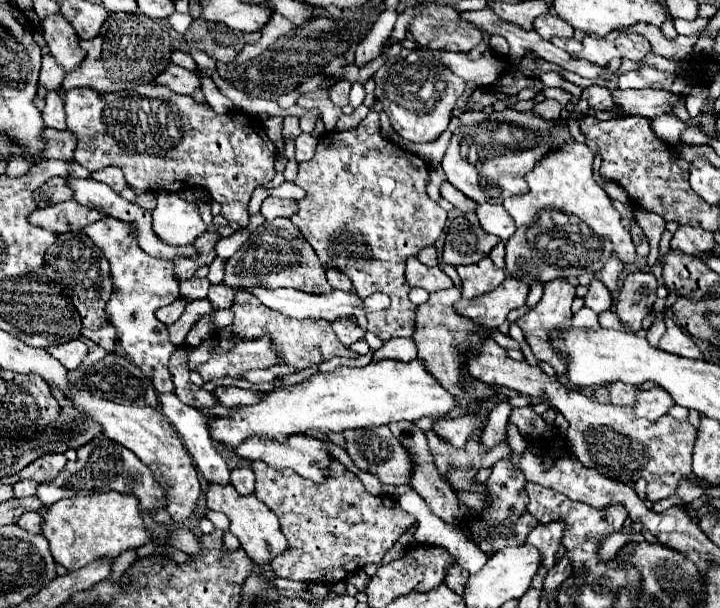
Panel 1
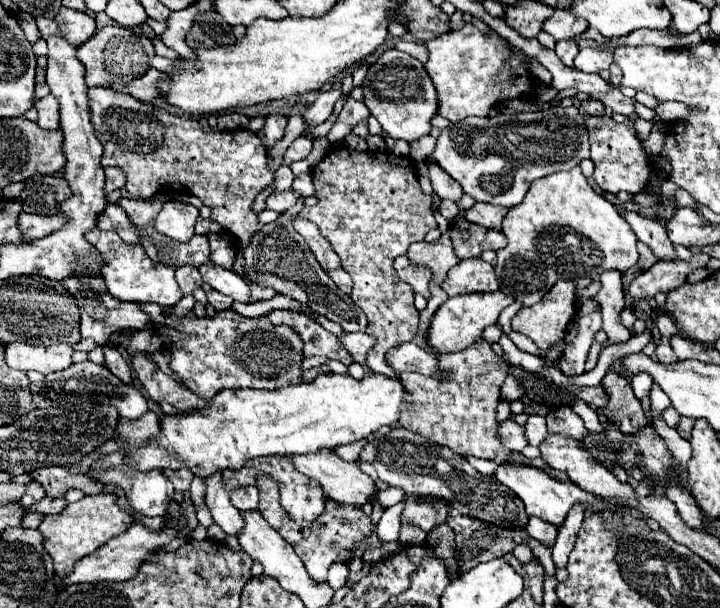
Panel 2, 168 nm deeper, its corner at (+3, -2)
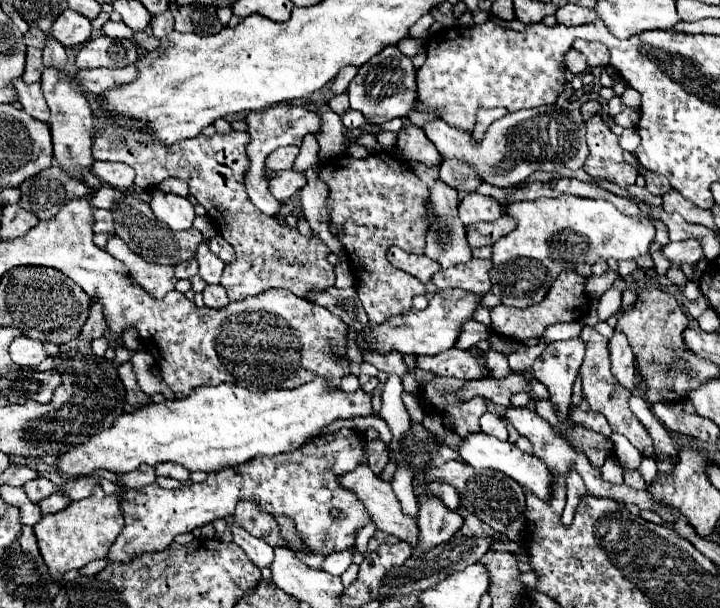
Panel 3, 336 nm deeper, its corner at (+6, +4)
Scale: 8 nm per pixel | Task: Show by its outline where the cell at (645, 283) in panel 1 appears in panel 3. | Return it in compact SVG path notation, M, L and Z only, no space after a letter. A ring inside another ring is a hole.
M688 239L682 243L670 243L664 249L666 259L670 259L672 265L696 265L700 259L704 259L704 251L696 239Z

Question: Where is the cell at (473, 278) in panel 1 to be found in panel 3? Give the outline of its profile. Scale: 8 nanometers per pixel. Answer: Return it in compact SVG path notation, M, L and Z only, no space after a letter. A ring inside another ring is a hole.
M470 259L468 263L460 263L460 265L454 265L450 269L444 269L444 271L438 271L434 275L434 285L438 289L464 289L464 291L470 291L470 293L488 293L490 291L490 277L488 277L488 271L492 267L492 261L488 259Z

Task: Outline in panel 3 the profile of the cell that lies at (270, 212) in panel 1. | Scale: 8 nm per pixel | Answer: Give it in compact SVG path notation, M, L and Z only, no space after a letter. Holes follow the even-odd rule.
M294 169L278 171L278 173L274 173L274 177L270 179L270 193L272 193L278 201L286 201L286 199L294 197L304 185L306 185L304 173L294 171Z

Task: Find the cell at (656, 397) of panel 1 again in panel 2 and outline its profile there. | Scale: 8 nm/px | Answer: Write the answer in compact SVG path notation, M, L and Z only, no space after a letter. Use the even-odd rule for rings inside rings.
M609 371L603 377L601 385L609 393L609 403L607 407L603 407L603 413L609 421L617 423L617 427L623 433L637 433L641 427L647 425L643 405L633 395L633 389L627 377L619 375L617 371Z

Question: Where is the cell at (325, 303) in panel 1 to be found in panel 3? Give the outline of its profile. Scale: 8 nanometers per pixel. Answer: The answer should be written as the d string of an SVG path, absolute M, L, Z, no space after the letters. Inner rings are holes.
M202 241L202 243L198 245L196 259L198 259L198 263L200 263L200 277L202 277L206 283L220 283L224 263L210 251L208 243Z

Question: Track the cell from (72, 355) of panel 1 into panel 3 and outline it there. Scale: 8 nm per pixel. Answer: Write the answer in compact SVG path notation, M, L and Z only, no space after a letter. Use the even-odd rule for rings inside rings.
M22 335L10 343L10 357L20 367L32 367L32 365L42 363L48 355L40 341Z

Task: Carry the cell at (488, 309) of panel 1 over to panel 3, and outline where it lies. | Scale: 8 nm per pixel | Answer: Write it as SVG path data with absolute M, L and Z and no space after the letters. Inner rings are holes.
M446 289L432 295L428 307L424 311L410 309L406 315L398 315L390 319L390 323L382 323L382 327L366 327L358 333L356 345L362 351L378 351L386 355L386 351L398 351L400 355L438 355L446 349L452 349L458 335L460 325L472 319L472 313L478 309L480 295L464 293L462 289Z

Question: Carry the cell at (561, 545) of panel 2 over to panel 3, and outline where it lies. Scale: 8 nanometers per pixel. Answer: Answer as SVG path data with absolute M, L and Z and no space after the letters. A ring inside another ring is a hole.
M570 471L570 475L566 477L566 489L568 489L568 501L566 501L566 509L562 515L562 523L570 525L574 519L576 505L578 505L580 497L586 493L586 485L582 483L582 477L578 475L578 471Z

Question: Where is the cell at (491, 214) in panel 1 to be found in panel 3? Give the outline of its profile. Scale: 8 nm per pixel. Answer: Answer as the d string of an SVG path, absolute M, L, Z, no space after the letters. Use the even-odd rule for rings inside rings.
M468 193L458 205L458 213L460 213L464 227L468 227L468 225L474 225L478 221L500 219L502 207L492 197L486 197L486 195L480 195L480 193Z

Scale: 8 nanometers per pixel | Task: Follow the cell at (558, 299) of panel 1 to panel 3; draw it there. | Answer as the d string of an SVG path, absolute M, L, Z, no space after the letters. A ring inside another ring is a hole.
M564 271L558 275L558 279L550 287L550 291L542 303L526 307L526 309L514 309L514 307L506 307L506 305L492 307L490 309L490 317L492 317L490 329L496 335L502 335L502 337L508 337L514 341L526 341L530 337L540 337L542 331L554 323L578 321L590 309L590 299L584 293L584 283L586 283L586 277L578 275L576 271Z

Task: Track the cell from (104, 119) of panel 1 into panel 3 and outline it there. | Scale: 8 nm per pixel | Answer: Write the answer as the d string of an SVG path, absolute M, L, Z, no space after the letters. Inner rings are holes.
M106 125L102 135L96 137L92 155L96 161L126 163L136 171L134 185L150 189L160 185L168 177L178 177L188 183L190 193L206 207L208 217L214 221L218 233L234 247L236 261L224 267L222 287L230 301L242 301L246 297L264 293L266 289L280 287L306 299L310 291L324 291L334 285L334 265L330 265L330 249L318 235L302 235L296 227L282 225L270 215L258 211L244 187L244 173L248 169L246 145L250 135L246 131L230 131L228 135L198 135L182 139L170 147L162 145L154 135L144 129L130 129L120 125Z

